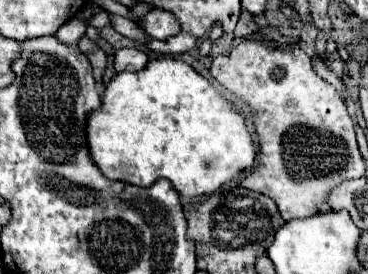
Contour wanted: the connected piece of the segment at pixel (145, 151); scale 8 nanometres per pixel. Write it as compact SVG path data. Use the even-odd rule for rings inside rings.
M169 58L149 60L139 72L115 74L101 94L99 110L87 116L87 148L95 166L109 180L151 186L159 178L167 178L181 196L189 198L215 192L241 170L253 166L257 154L243 116L189 64Z

